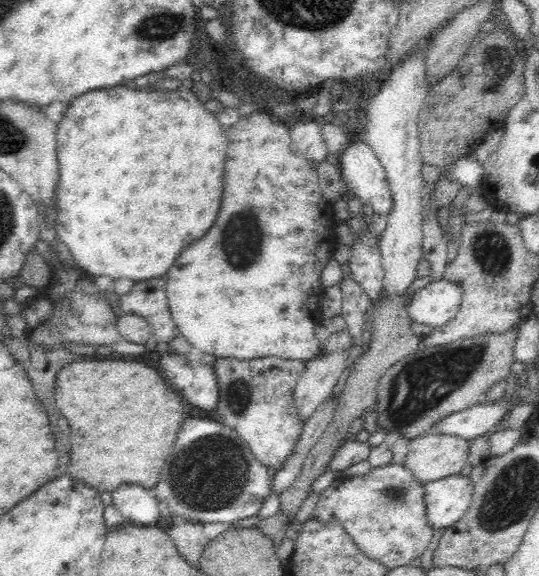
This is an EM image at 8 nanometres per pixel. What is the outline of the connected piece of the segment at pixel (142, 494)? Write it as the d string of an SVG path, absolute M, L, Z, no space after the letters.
M122 484L111 494L112 504L120 511L126 524L150 526L160 518L160 504L150 489L139 484Z

